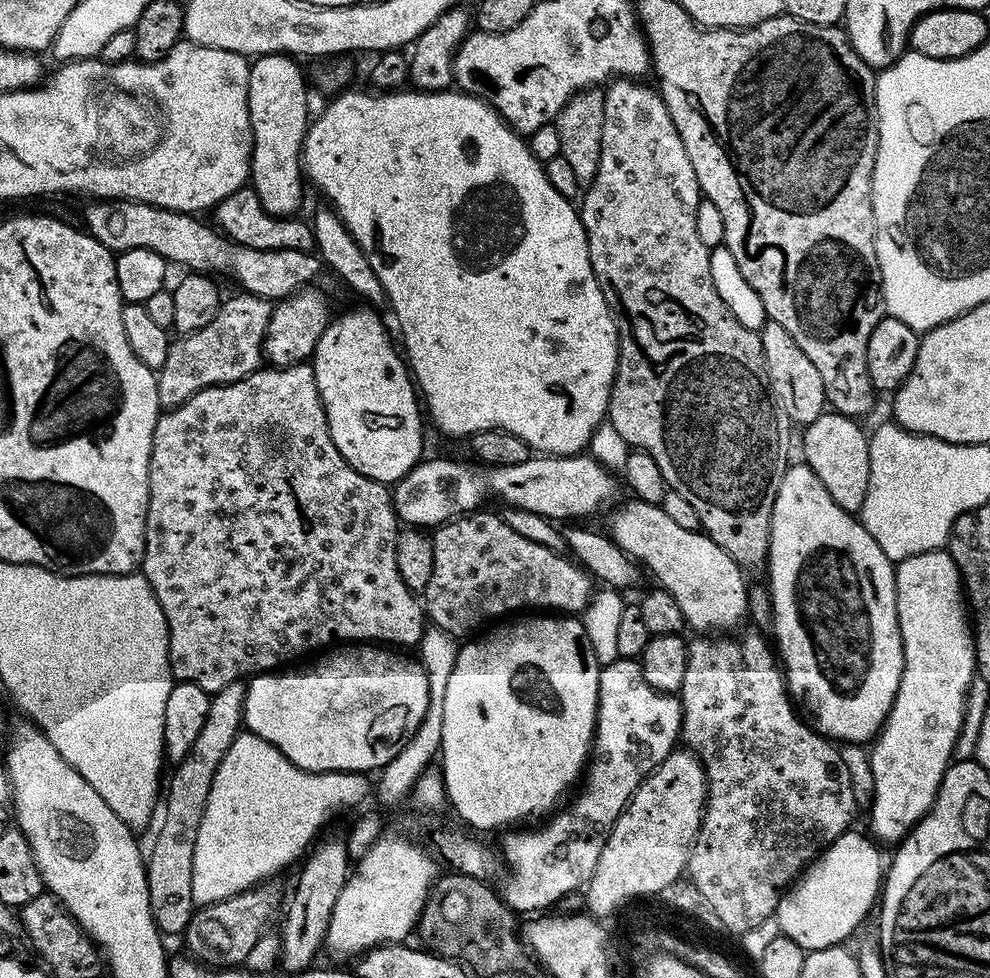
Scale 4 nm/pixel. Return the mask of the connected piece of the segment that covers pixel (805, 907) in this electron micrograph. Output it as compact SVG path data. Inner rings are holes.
M849 830L828 848L825 848L807 868L802 875L780 897L780 904L776 907L774 919L780 927L781 933L788 936L798 946L808 952L817 952L820 948L835 948L845 943L844 939L863 922L868 916L868 911L873 911L878 897L882 892L882 864L880 868L880 852L875 848L867 835Z

